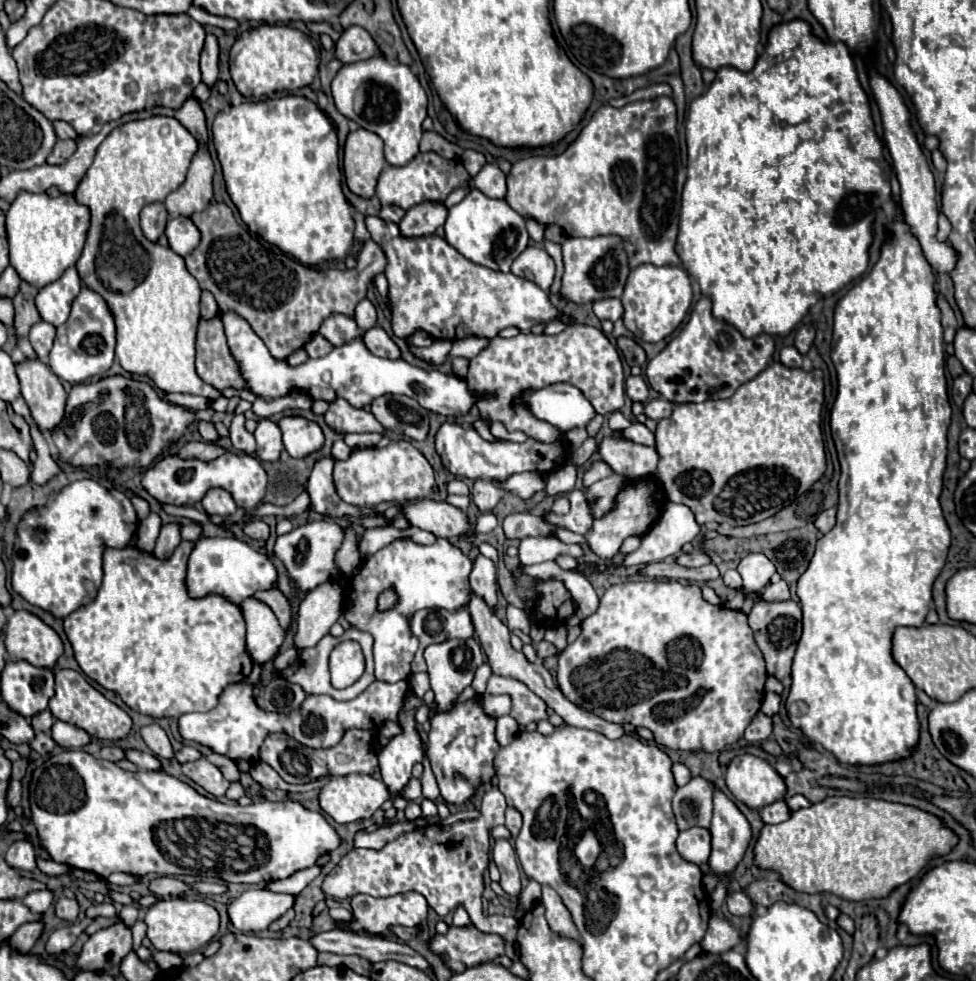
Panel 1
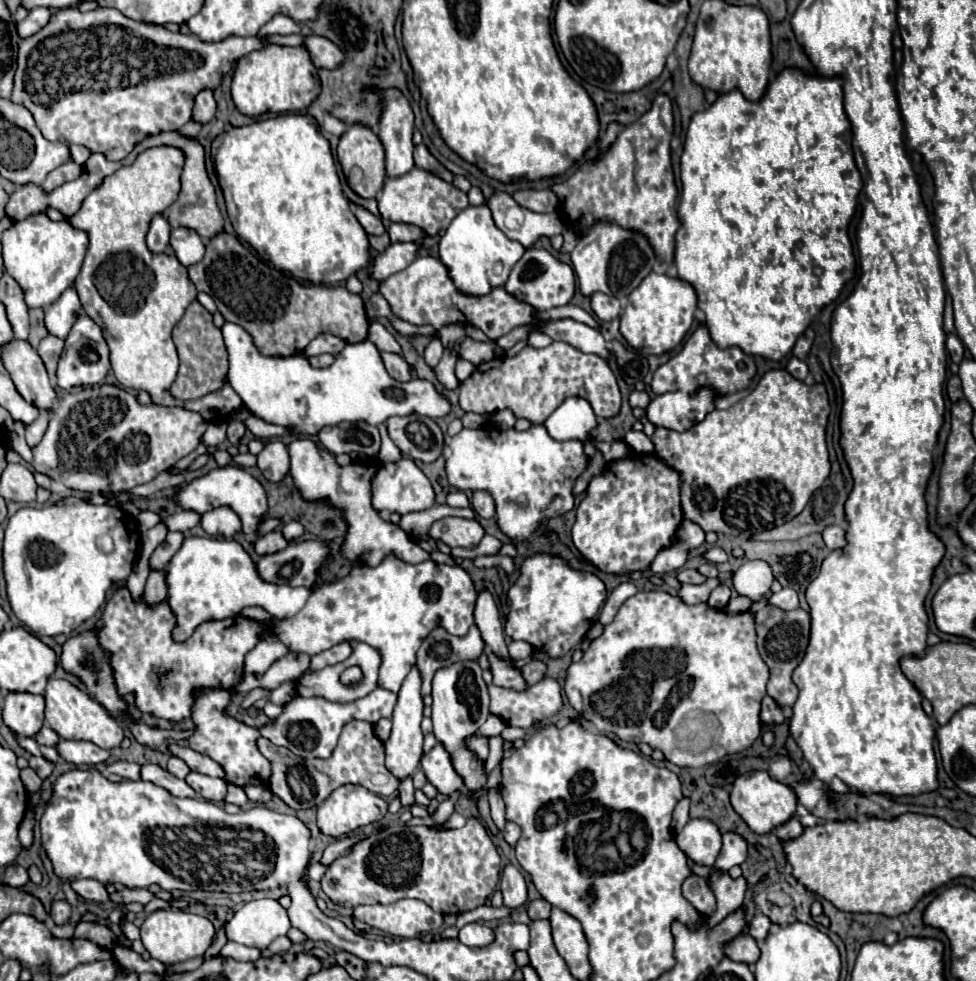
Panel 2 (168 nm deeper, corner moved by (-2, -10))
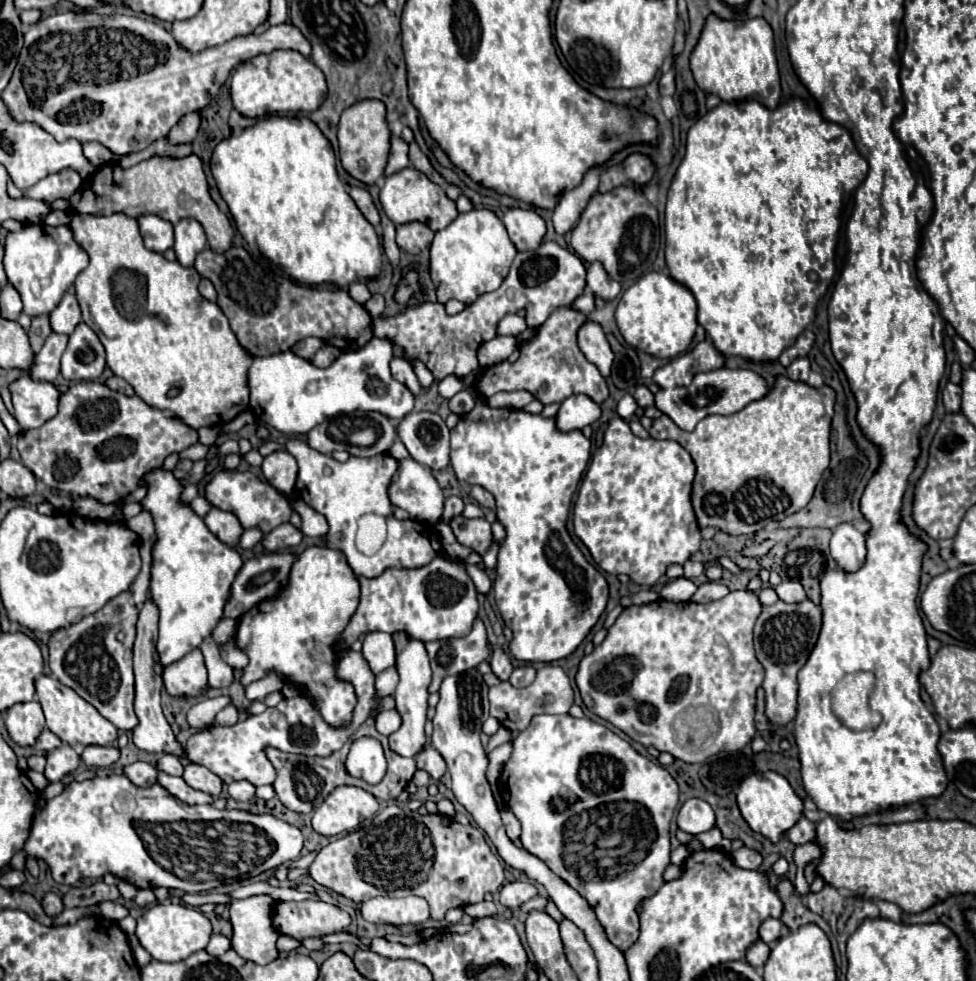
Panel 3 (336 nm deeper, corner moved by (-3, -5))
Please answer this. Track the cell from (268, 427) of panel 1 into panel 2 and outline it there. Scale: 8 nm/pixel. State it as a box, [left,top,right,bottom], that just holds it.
[258,440,290,482]

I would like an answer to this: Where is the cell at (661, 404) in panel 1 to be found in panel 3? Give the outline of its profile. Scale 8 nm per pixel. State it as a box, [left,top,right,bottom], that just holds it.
[655,369,767,431]

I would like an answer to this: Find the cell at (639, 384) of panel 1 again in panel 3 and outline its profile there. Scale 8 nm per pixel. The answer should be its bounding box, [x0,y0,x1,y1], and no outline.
[633,385,653,407]

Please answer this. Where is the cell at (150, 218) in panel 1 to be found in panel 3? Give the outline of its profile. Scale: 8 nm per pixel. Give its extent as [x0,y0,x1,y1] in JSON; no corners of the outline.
[137,213,173,251]

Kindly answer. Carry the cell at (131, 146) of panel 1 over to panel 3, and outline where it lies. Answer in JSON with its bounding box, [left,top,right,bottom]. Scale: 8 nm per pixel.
[69,213,253,429]

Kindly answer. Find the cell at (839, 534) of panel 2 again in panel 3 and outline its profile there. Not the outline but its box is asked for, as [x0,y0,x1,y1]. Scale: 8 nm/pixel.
[831,523,865,571]

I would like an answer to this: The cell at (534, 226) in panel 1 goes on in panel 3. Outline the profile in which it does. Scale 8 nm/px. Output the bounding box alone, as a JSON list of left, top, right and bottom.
[503,207,545,251]

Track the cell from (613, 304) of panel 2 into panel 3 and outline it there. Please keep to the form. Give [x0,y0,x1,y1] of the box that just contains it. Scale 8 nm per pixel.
[587,263,621,301]

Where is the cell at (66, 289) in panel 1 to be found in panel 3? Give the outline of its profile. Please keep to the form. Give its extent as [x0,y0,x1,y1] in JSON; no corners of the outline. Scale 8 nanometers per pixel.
[49,291,81,335]

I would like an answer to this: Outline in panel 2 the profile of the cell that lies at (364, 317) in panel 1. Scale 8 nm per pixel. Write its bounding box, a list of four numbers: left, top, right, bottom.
[368,322,402,354]

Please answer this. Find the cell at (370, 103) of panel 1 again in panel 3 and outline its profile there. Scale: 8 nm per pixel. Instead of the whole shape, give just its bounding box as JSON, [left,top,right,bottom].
[385,137,409,175]

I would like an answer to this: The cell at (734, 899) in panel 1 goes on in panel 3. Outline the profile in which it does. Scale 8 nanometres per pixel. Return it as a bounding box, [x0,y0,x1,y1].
[759,919,783,945]

